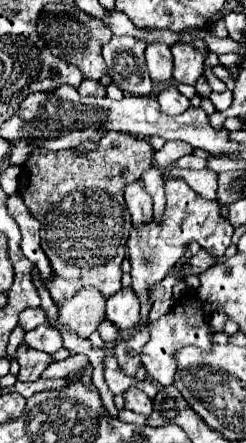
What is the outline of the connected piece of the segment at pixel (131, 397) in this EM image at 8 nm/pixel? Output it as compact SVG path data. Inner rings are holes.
M127 389L127 393L123 393L123 399L125 399L125 409L131 409L145 417L153 409L153 401L141 389Z

